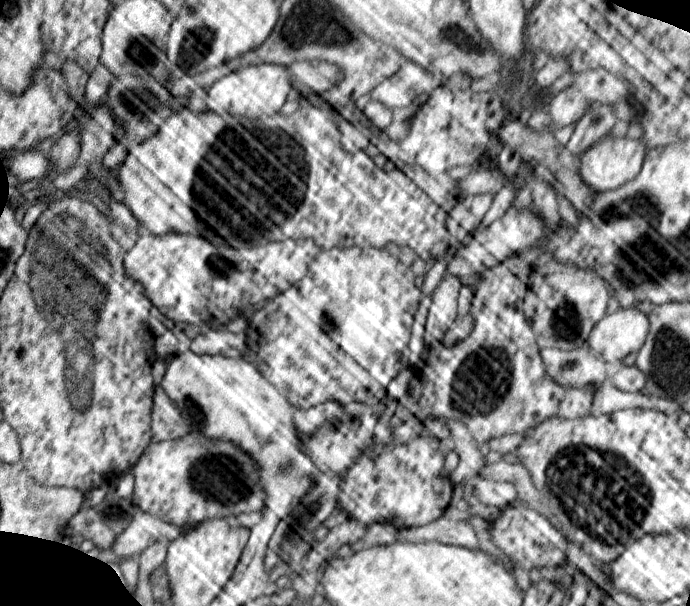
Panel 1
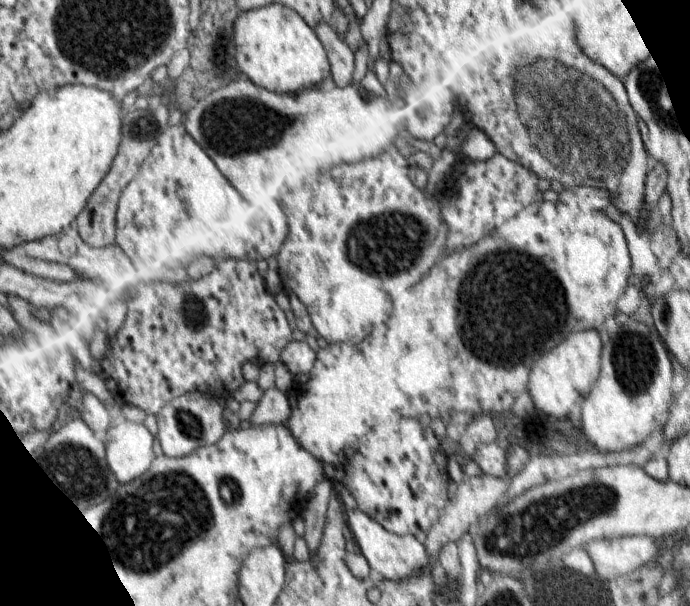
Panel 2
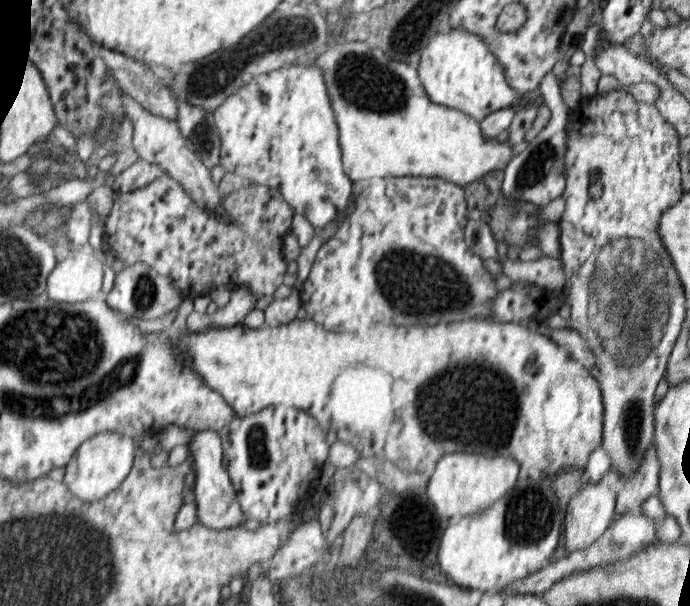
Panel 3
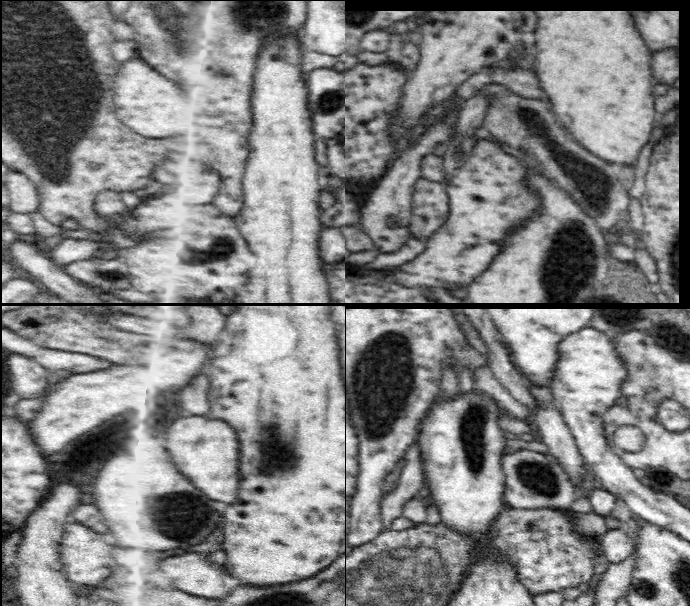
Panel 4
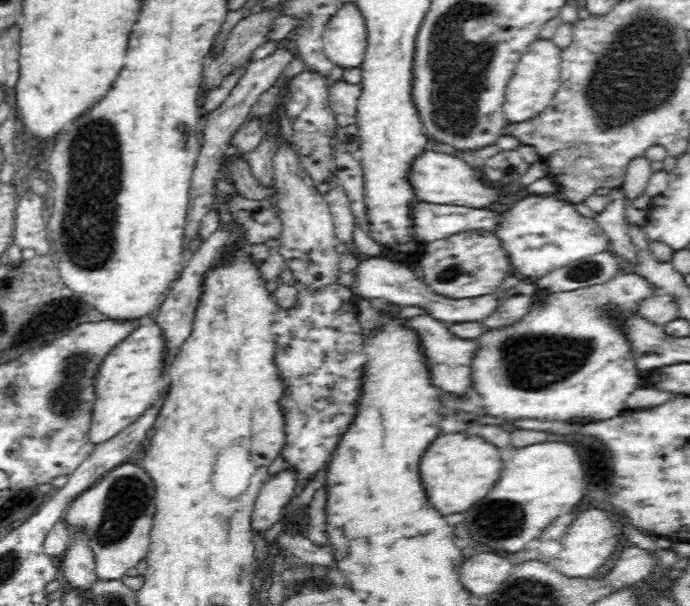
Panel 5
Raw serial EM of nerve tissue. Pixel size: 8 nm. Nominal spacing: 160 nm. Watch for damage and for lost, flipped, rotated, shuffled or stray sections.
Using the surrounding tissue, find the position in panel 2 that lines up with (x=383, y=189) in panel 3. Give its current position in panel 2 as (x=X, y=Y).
(x=313, y=182)

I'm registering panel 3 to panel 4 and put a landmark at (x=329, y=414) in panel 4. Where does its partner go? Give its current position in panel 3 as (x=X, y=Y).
(x=456, y=343)

